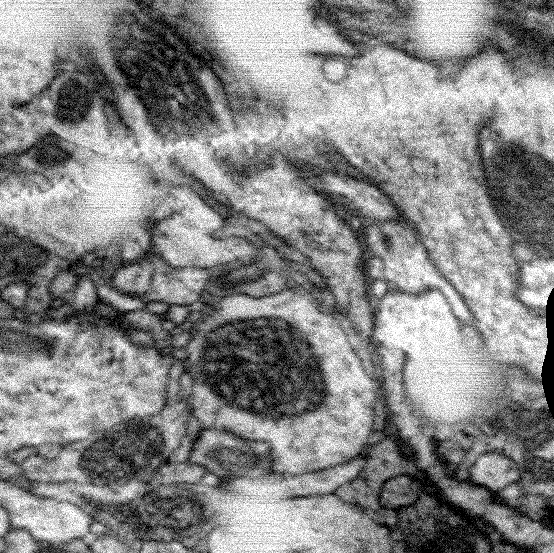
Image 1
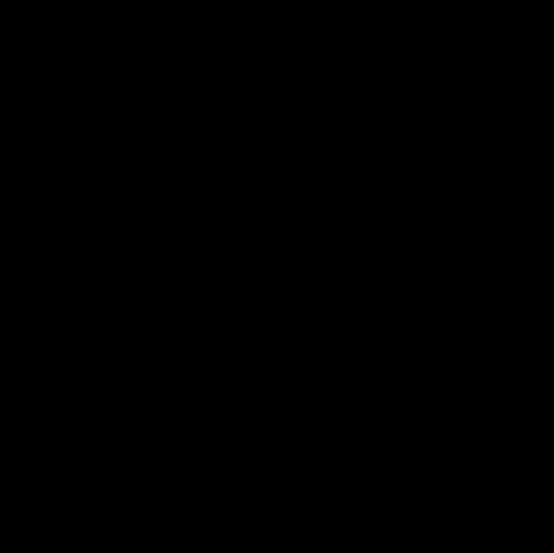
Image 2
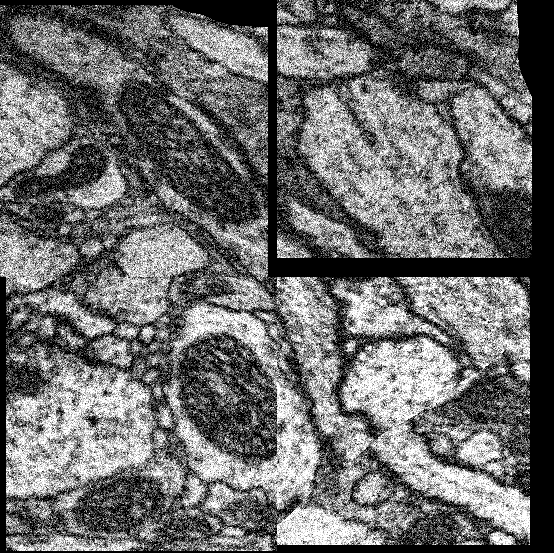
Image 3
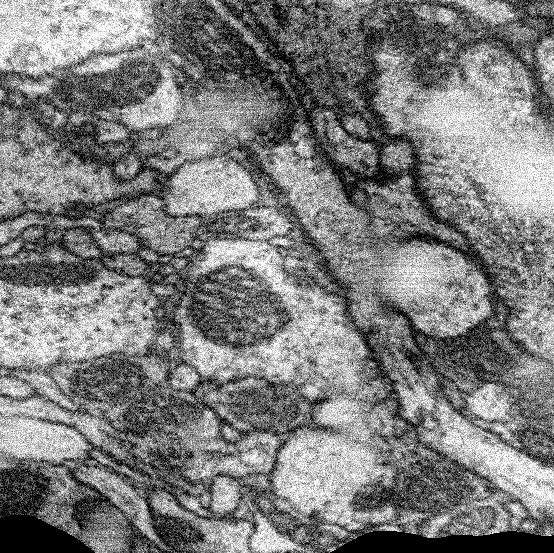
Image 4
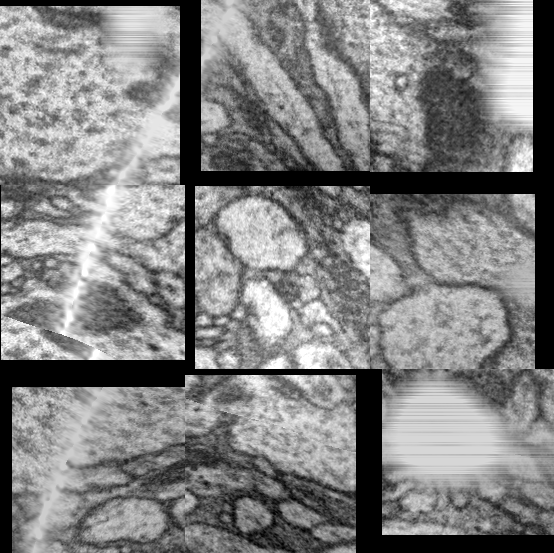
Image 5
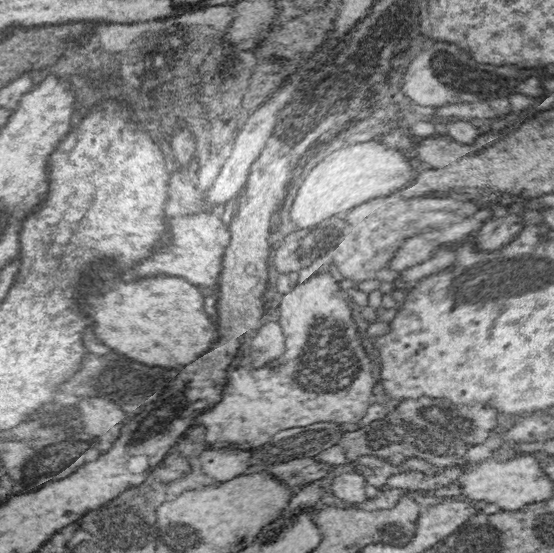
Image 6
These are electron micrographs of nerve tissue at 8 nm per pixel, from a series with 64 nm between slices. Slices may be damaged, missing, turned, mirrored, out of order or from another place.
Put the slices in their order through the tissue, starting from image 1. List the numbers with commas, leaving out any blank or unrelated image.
1, 3, 4, 6, 5

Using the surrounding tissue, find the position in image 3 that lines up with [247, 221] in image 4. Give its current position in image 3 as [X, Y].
[230, 286]

